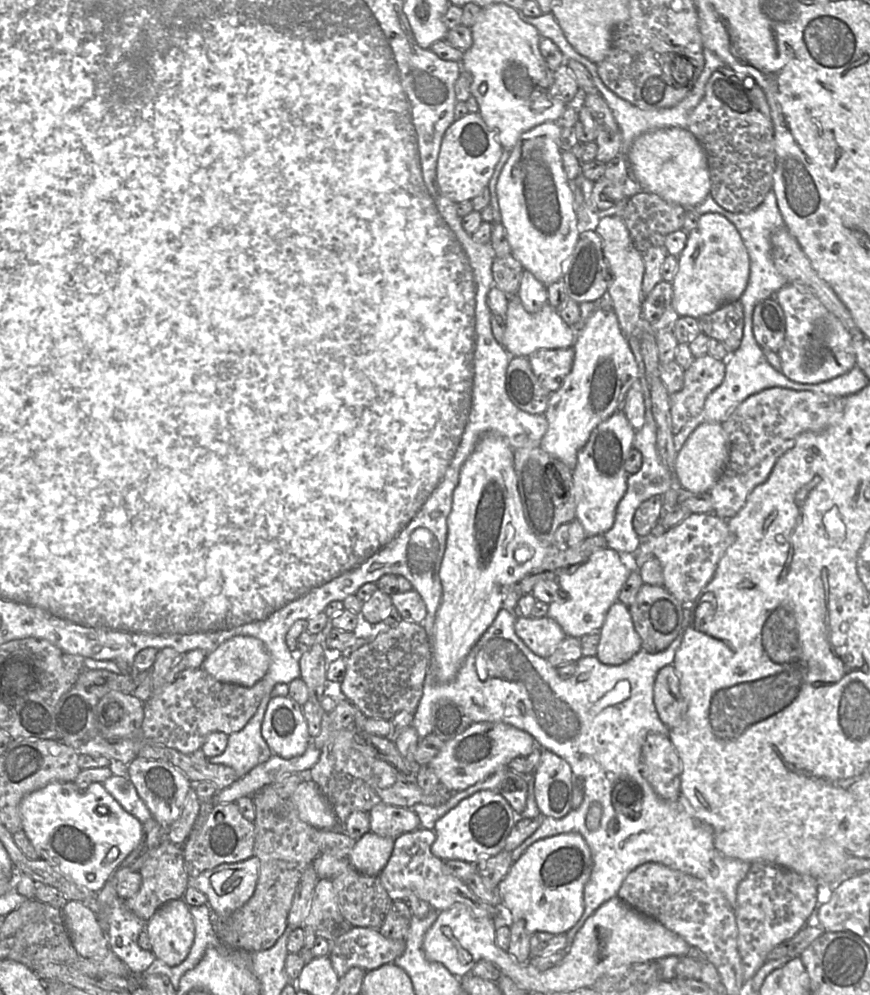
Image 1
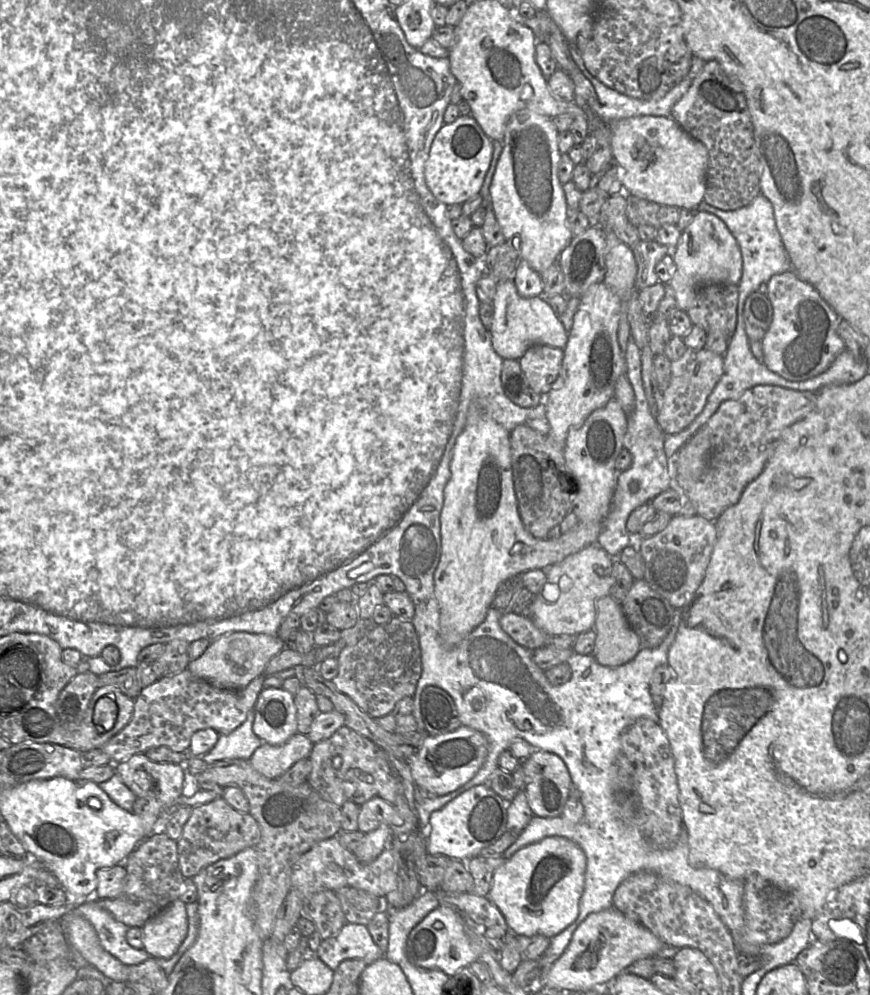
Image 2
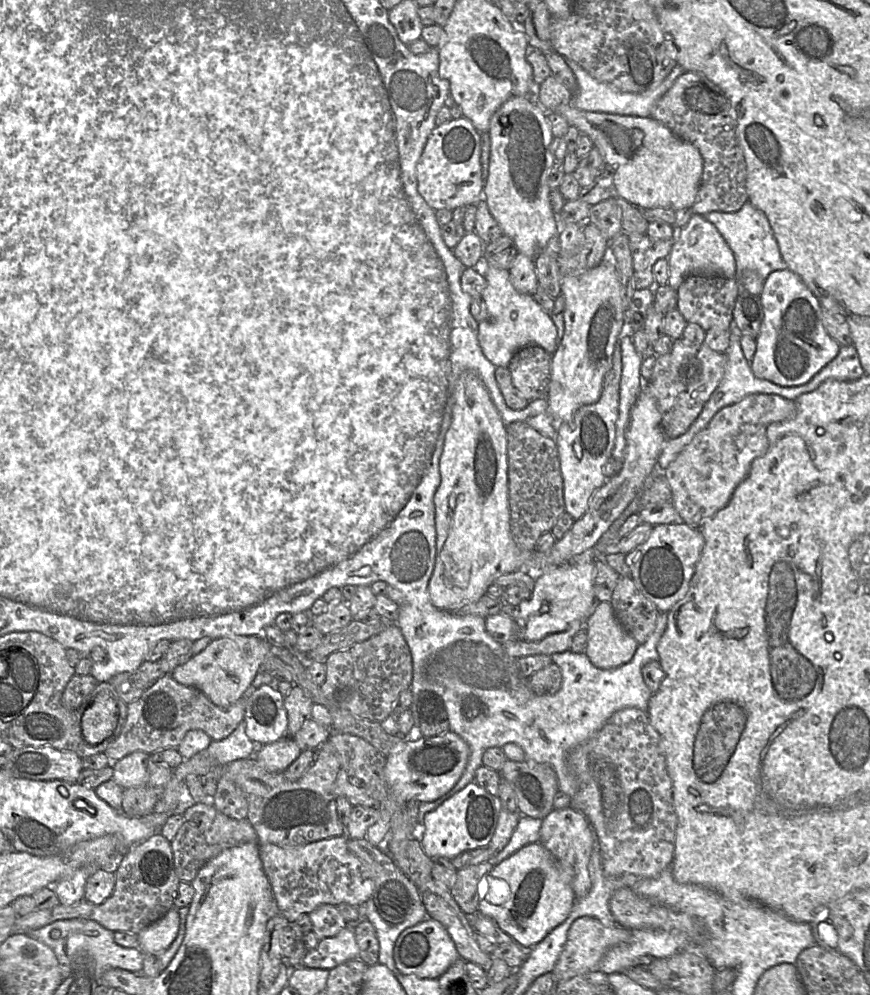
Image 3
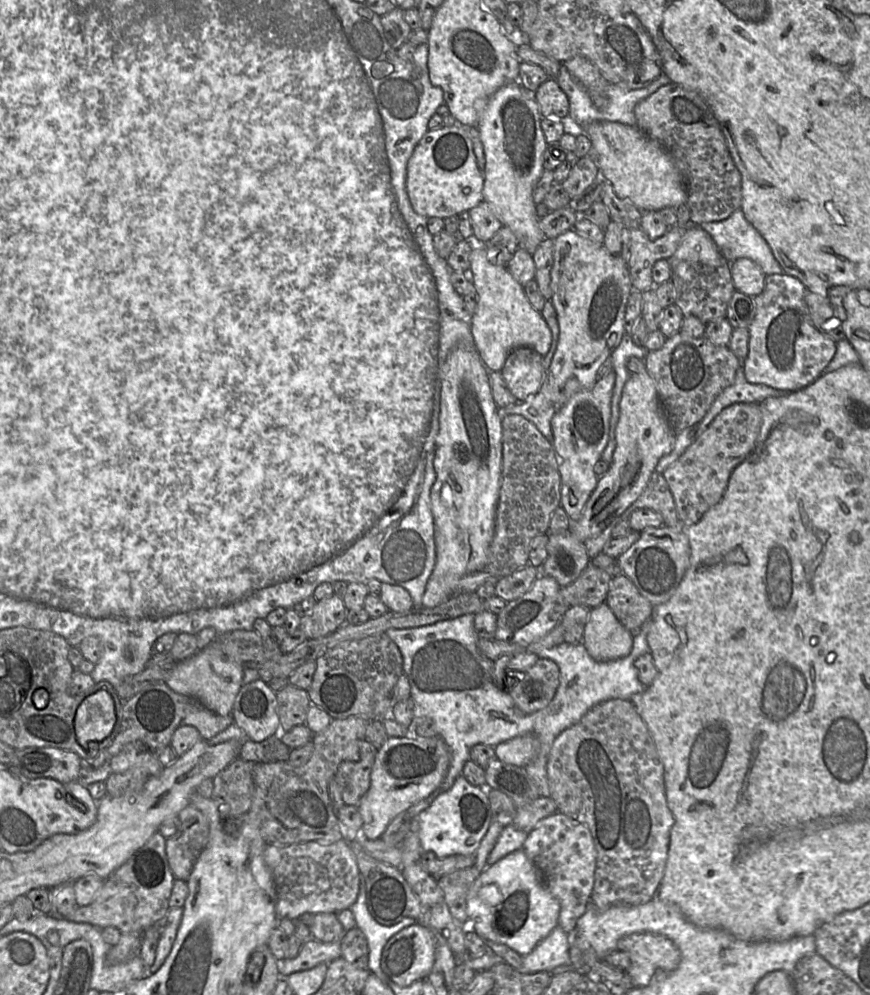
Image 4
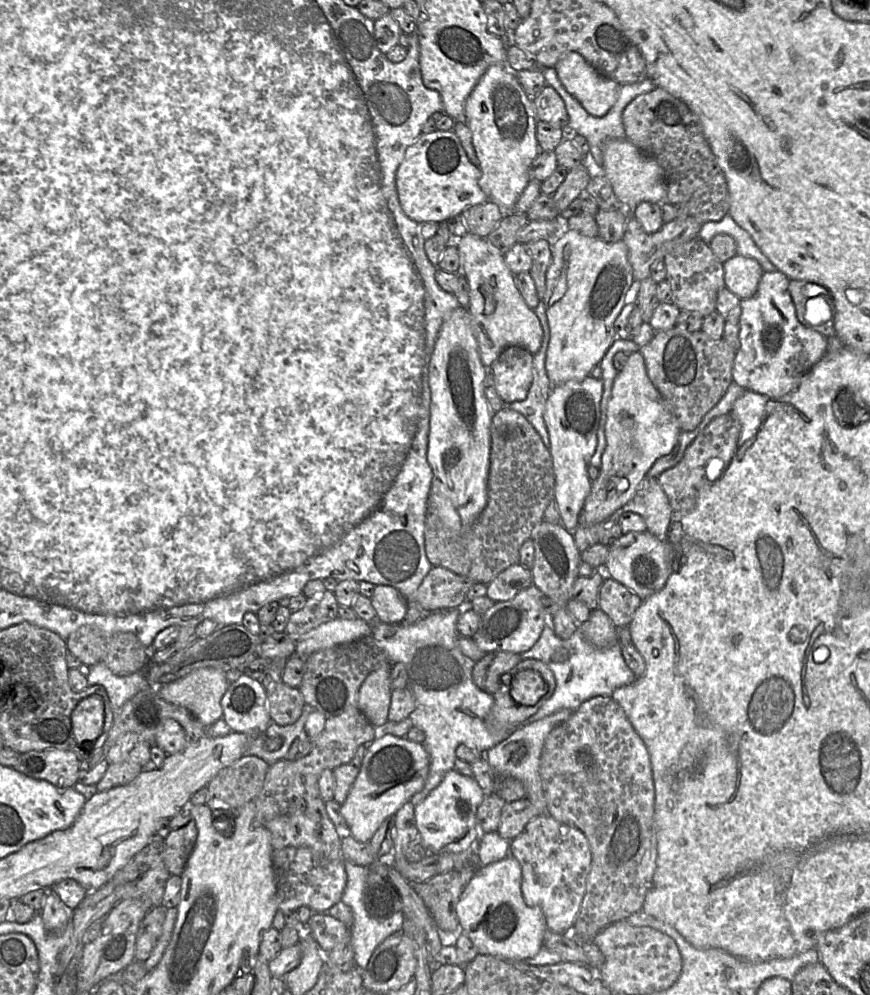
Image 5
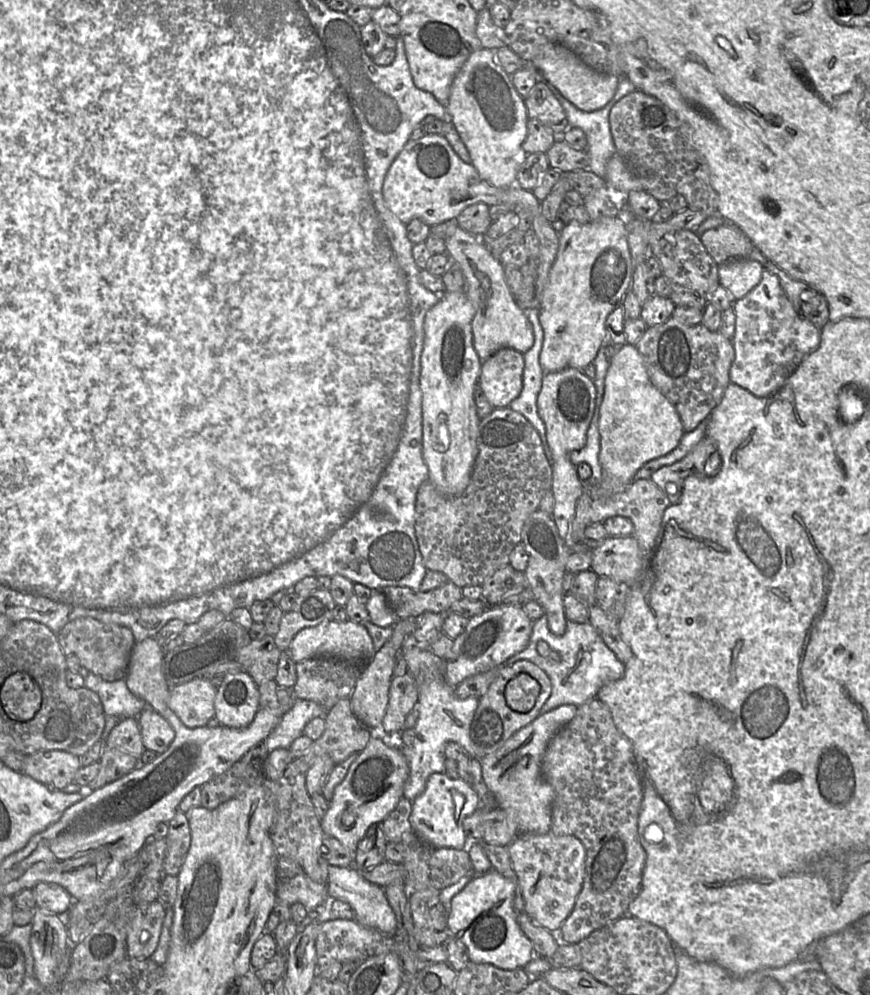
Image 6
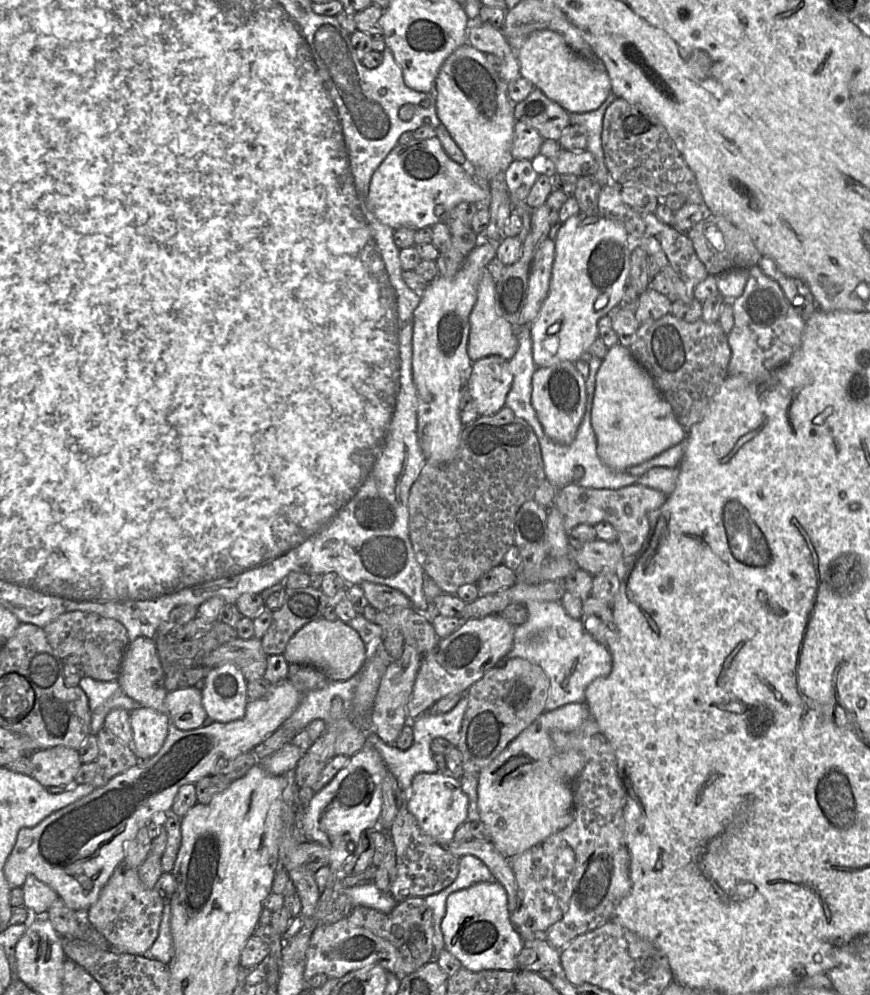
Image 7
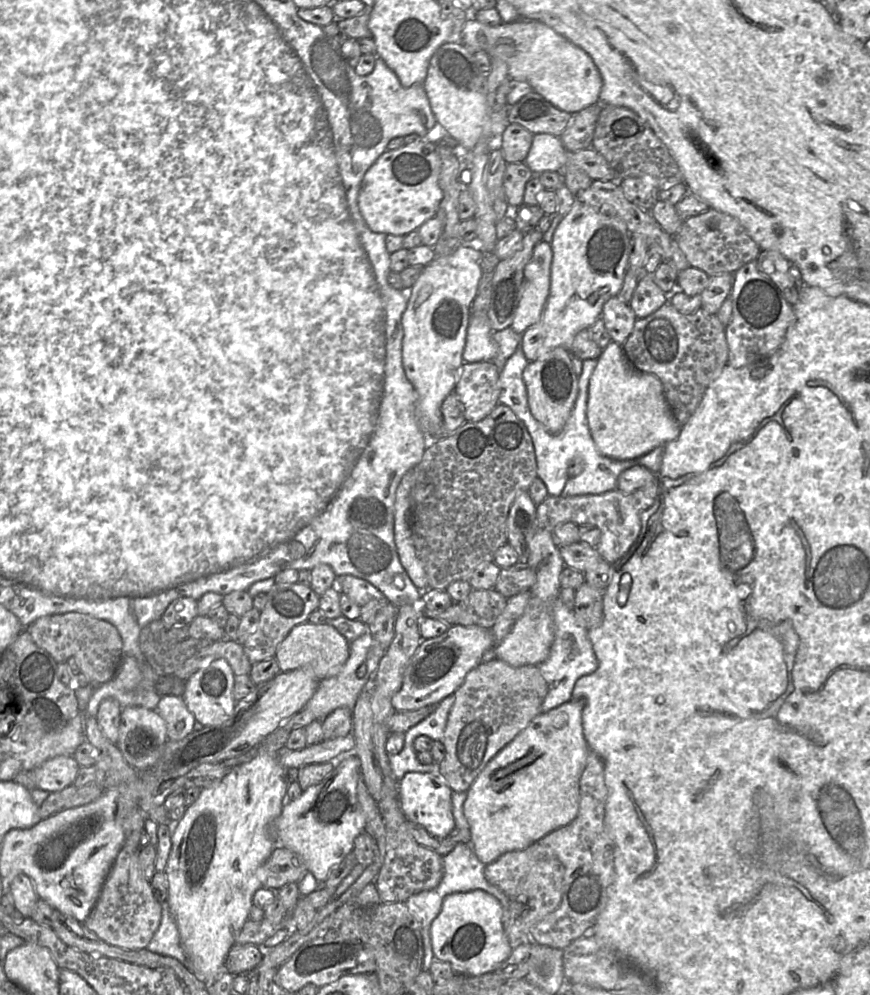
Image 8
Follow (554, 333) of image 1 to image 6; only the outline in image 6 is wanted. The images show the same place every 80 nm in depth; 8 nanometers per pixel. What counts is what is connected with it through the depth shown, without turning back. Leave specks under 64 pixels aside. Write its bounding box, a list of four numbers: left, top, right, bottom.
[445,227,534,362]

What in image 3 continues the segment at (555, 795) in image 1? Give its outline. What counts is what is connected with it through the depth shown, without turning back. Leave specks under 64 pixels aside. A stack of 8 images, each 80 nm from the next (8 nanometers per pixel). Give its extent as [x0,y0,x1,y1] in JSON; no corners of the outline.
[498,760,560,819]

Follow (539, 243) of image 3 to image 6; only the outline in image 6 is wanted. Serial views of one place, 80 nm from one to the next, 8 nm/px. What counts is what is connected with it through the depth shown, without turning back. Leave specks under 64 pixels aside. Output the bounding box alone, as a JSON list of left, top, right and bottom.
[445,48,528,188]

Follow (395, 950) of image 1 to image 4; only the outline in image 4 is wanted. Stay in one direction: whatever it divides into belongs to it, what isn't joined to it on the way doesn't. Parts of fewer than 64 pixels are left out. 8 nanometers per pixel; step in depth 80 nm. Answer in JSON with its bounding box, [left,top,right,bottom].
[277,939,341,976]

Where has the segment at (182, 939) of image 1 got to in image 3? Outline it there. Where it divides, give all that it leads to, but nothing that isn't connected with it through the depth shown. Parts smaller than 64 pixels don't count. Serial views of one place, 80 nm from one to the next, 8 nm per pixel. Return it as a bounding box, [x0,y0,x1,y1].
[138,907,180,955]

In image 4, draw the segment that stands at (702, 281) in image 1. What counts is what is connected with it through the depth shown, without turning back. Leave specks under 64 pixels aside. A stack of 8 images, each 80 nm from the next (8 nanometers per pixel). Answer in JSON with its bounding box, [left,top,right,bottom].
[668,225,728,267]

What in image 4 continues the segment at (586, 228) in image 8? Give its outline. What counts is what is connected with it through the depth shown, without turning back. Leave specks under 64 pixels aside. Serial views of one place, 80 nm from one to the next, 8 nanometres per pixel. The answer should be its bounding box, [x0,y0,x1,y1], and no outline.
[549,229,633,409]

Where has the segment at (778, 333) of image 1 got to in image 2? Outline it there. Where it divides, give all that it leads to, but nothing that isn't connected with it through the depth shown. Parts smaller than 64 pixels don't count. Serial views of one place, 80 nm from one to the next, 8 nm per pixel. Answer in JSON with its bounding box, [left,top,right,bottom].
[743,291,773,341]

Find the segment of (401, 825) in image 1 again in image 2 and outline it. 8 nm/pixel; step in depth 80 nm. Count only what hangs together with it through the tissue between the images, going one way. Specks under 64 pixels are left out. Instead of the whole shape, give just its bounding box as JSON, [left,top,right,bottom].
[358,797,403,834]

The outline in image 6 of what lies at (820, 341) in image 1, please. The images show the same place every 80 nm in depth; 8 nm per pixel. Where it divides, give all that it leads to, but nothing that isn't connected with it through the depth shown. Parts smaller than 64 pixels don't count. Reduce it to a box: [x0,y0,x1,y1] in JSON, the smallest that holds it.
[730,268,820,396]

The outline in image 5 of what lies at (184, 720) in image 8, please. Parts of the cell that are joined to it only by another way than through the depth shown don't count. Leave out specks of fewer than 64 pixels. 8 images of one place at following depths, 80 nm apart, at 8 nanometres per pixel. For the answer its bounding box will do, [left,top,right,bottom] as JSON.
[158,668,230,726]

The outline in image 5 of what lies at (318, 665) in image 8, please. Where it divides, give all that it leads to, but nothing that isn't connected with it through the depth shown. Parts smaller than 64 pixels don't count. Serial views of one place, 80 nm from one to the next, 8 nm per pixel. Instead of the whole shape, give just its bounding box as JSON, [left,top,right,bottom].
[294,619,371,659]

